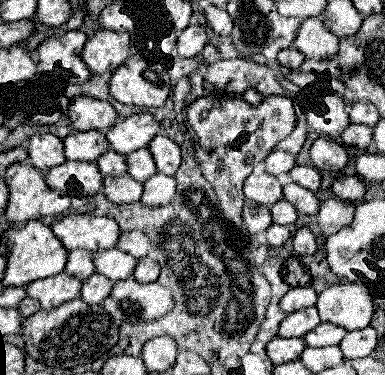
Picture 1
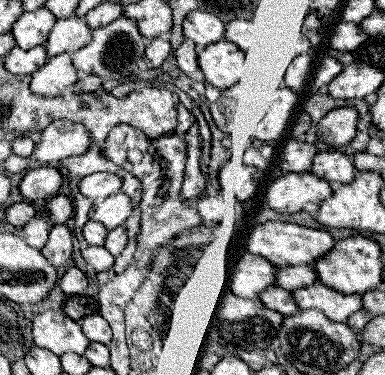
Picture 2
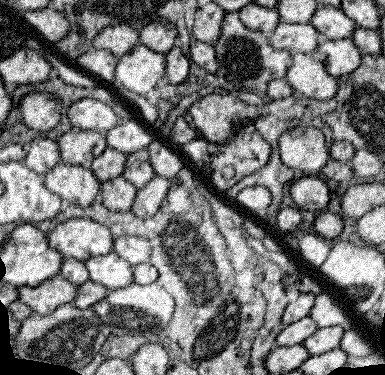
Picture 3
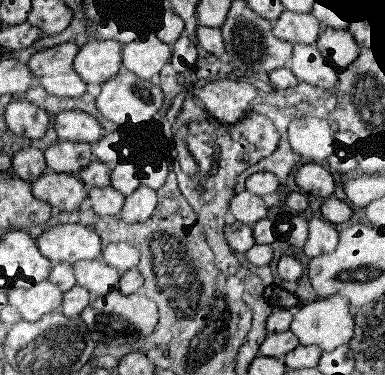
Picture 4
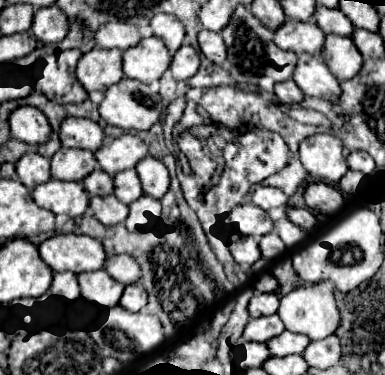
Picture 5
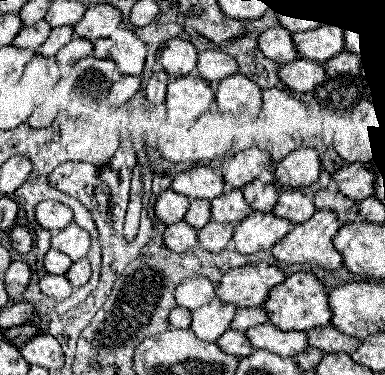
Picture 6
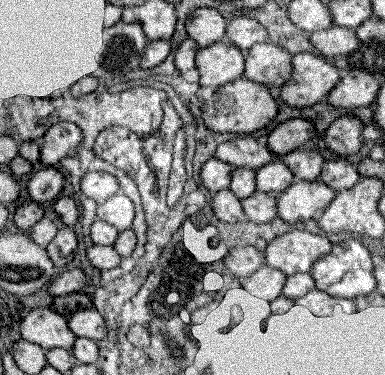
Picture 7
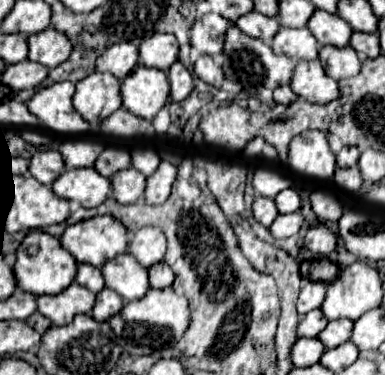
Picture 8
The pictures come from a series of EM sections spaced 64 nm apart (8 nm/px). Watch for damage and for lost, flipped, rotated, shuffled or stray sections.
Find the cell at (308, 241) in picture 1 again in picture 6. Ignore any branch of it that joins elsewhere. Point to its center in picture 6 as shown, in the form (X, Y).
(13, 316)

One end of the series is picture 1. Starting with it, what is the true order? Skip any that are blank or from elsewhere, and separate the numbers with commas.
1, 5, 4, 3, 8, 2, 7, 6

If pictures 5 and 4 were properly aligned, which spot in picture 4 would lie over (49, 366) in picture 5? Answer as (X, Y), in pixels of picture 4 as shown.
(38, 350)

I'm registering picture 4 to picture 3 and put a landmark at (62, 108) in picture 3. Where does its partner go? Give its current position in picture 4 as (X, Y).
(50, 121)

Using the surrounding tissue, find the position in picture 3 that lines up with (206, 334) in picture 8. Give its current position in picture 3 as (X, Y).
(195, 331)

